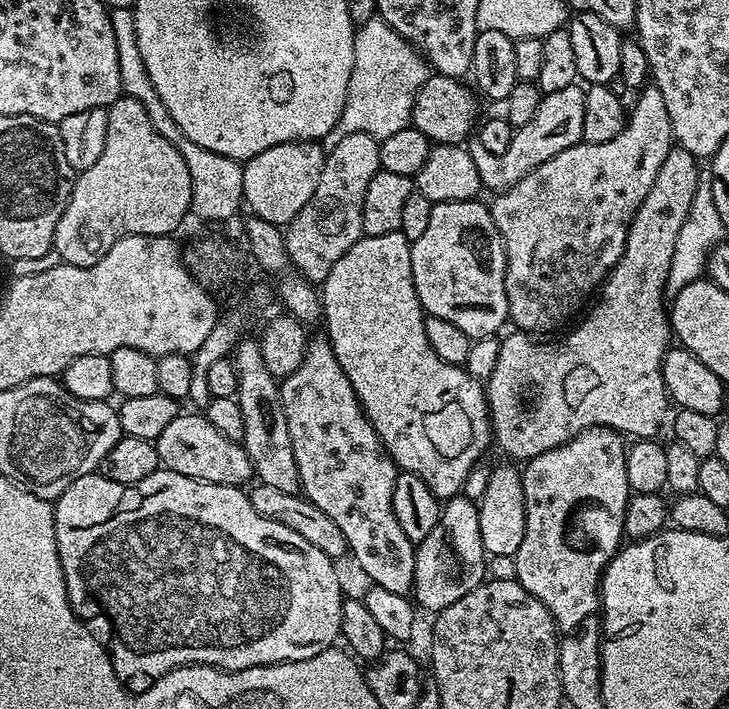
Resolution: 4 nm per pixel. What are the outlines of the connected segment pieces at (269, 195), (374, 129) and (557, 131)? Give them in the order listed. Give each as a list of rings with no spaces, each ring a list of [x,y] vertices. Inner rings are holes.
[[[312,140],[279,143],[278,146],[272,146],[269,150],[256,154],[242,166],[245,205],[263,221],[286,226],[314,194],[322,176],[326,156],[325,147],[319,141]]]
[[[374,18],[359,25],[354,38],[354,70],[350,74],[346,106],[336,123],[336,132],[340,136],[365,132],[378,141],[398,134],[398,130],[411,125],[414,98],[429,75],[428,61],[384,20]]]
[[[579,83],[566,86],[562,90],[554,90],[541,95],[538,111],[534,118],[526,122],[526,126],[515,129],[512,141],[506,154],[492,156],[490,150],[485,150],[479,138],[467,141],[466,147],[474,158],[474,166],[478,166],[478,178],[485,189],[503,190],[514,186],[530,170],[542,166],[542,162],[550,162],[562,150],[581,143],[584,140],[584,119],[586,118],[585,89]]]

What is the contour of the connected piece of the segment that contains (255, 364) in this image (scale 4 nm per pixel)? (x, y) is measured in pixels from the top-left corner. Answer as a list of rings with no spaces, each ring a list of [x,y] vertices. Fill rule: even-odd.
[[[251,338],[241,340],[236,346],[234,363],[238,378],[235,397],[242,410],[242,420],[246,422],[242,443],[252,463],[255,479],[266,486],[275,486],[285,494],[297,494],[301,491],[298,462],[294,458],[290,430],[286,426],[286,410],[282,410],[280,386],[270,370],[266,370],[259,343]]]

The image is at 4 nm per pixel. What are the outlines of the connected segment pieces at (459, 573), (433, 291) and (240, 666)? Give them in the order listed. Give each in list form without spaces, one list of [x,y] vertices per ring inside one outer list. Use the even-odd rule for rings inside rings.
[[[463,494],[451,496],[443,501],[438,526],[434,526],[416,548],[412,583],[415,603],[429,614],[441,612],[446,606],[458,602],[458,598],[470,594],[470,590],[483,584],[485,579],[486,553],[482,546],[480,505]]]
[[[483,199],[466,202],[442,202],[433,204],[430,210],[430,223],[425,232],[411,241],[414,263],[414,290],[418,290],[420,305],[425,313],[438,318],[446,318],[446,322],[454,322],[462,334],[472,340],[481,340],[487,336],[496,336],[504,320],[509,319],[506,302],[506,250],[504,239],[494,226],[491,207],[483,204]]]
[[[157,470],[150,474],[148,480],[138,482],[135,486],[110,482],[110,478],[93,474],[70,482],[68,489],[56,497],[54,507],[58,558],[62,562],[62,574],[66,578],[68,601],[81,620],[109,620],[112,623],[112,641],[107,641],[106,647],[116,677],[122,682],[143,685],[157,680],[170,670],[190,664],[209,664],[212,668],[223,668],[226,672],[262,668],[266,664],[293,664],[322,654],[341,639],[340,623],[346,596],[345,593],[340,593],[340,576],[332,565],[335,564],[333,557],[322,554],[318,546],[310,546],[310,542],[306,542],[302,534],[294,534],[290,526],[282,526],[278,522],[270,522],[270,518],[262,518],[262,514],[254,510],[248,492],[243,487],[235,484],[211,484],[167,470]],[[131,524],[140,524],[144,536],[108,536]]]

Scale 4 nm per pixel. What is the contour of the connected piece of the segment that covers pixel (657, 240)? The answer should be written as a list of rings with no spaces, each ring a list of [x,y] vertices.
[[[673,146],[668,151],[666,162],[662,162],[662,166],[658,166],[658,178],[654,178],[654,186],[650,186],[650,194],[646,194],[642,206],[638,206],[638,210],[634,214],[632,225],[626,238],[626,250],[622,250],[622,258],[618,258],[618,262],[612,267],[612,272],[608,279],[604,281],[599,289],[598,297],[600,296],[600,301],[596,305],[593,303],[587,309],[587,312],[589,311],[588,317],[565,340],[552,340],[549,344],[535,344],[532,341],[535,339],[529,333],[519,330],[512,330],[508,337],[503,337],[500,340],[498,362],[494,365],[494,374],[490,374],[490,378],[486,381],[486,395],[488,398],[490,436],[494,444],[497,444],[508,455],[505,457],[511,458],[516,462],[527,462],[534,459],[538,454],[546,454],[550,450],[562,446],[566,441],[575,438],[579,432],[585,432],[587,428],[613,428],[614,431],[628,438],[652,438],[657,435],[656,431],[663,424],[665,427],[666,421],[670,416],[670,411],[668,412],[670,401],[660,367],[664,361],[664,355],[668,353],[670,341],[673,339],[674,333],[670,323],[670,312],[666,307],[664,287],[666,286],[666,274],[670,274],[670,262],[674,258],[674,245],[678,243],[678,230],[682,230],[682,222],[686,222],[686,214],[690,214],[690,202],[694,202],[694,190],[698,190],[698,178],[702,168],[701,165],[698,166],[696,164],[699,164],[697,157],[691,156],[682,147]]]

